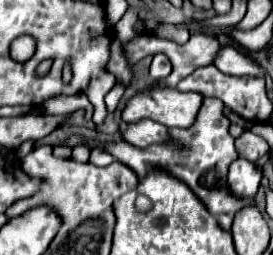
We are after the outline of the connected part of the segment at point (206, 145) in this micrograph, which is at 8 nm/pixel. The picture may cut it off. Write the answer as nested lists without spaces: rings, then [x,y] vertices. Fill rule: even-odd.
[[[204,98],[202,108],[198,110],[198,116],[194,120],[194,124],[186,130],[178,130],[172,128],[170,130],[170,138],[178,140],[184,148],[178,150],[172,144],[154,144],[154,148],[134,148],[128,142],[96,142],[96,140],[88,140],[80,134],[72,134],[66,138],[64,146],[74,148],[74,146],[90,146],[90,148],[102,148],[108,154],[114,156],[114,160],[126,164],[128,168],[132,168],[136,172],[138,178],[144,178],[150,164],[152,166],[160,166],[166,168],[172,176],[180,178],[182,182],[186,182],[190,186],[190,190],[206,204],[206,208],[218,218],[220,214],[236,214],[246,206],[254,206],[254,198],[238,198],[232,196],[230,188],[228,188],[228,166],[238,158],[238,152],[234,148],[234,138],[228,134],[228,126],[230,120],[222,114],[224,104],[218,98]]]

